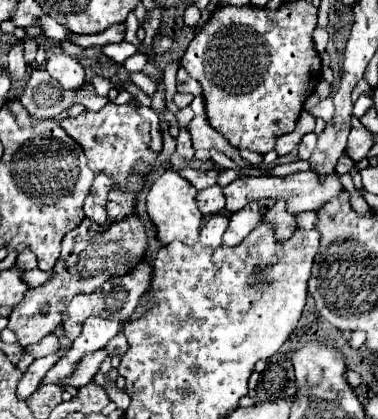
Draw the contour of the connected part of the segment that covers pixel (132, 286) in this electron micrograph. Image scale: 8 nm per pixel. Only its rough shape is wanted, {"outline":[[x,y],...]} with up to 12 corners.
{"outline":[[142,261],[64,309],[64,337],[74,341],[90,315],[124,323],[148,291]]}

